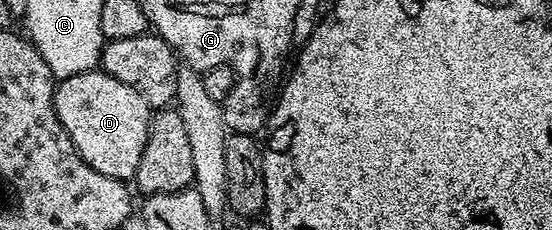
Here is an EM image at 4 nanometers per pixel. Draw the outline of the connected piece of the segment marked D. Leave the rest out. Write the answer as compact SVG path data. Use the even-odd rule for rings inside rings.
M102 69L77 73L68 79L58 80L55 89L55 112L65 133L73 141L77 153L88 165L97 169L97 173L105 173L105 177L124 181L134 180L141 153L147 144L147 134L151 131L153 114L153 109L140 91L117 81Z

